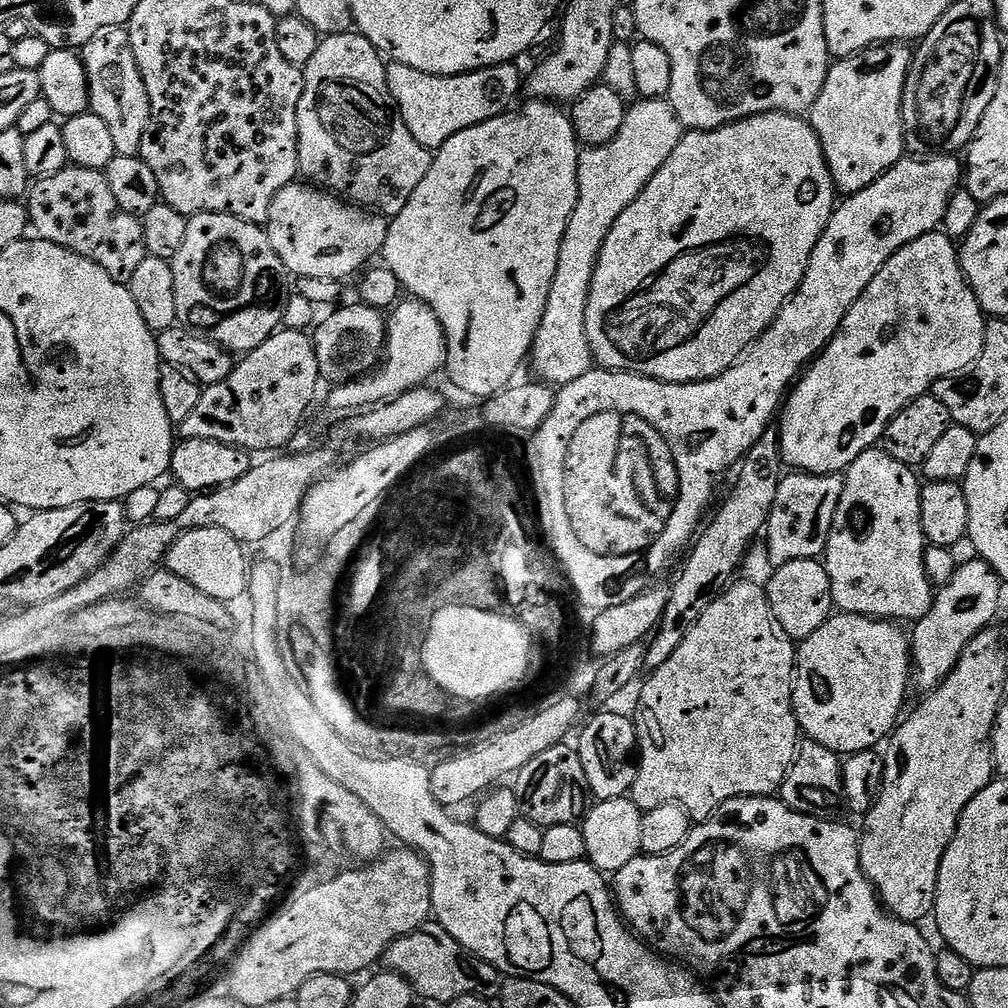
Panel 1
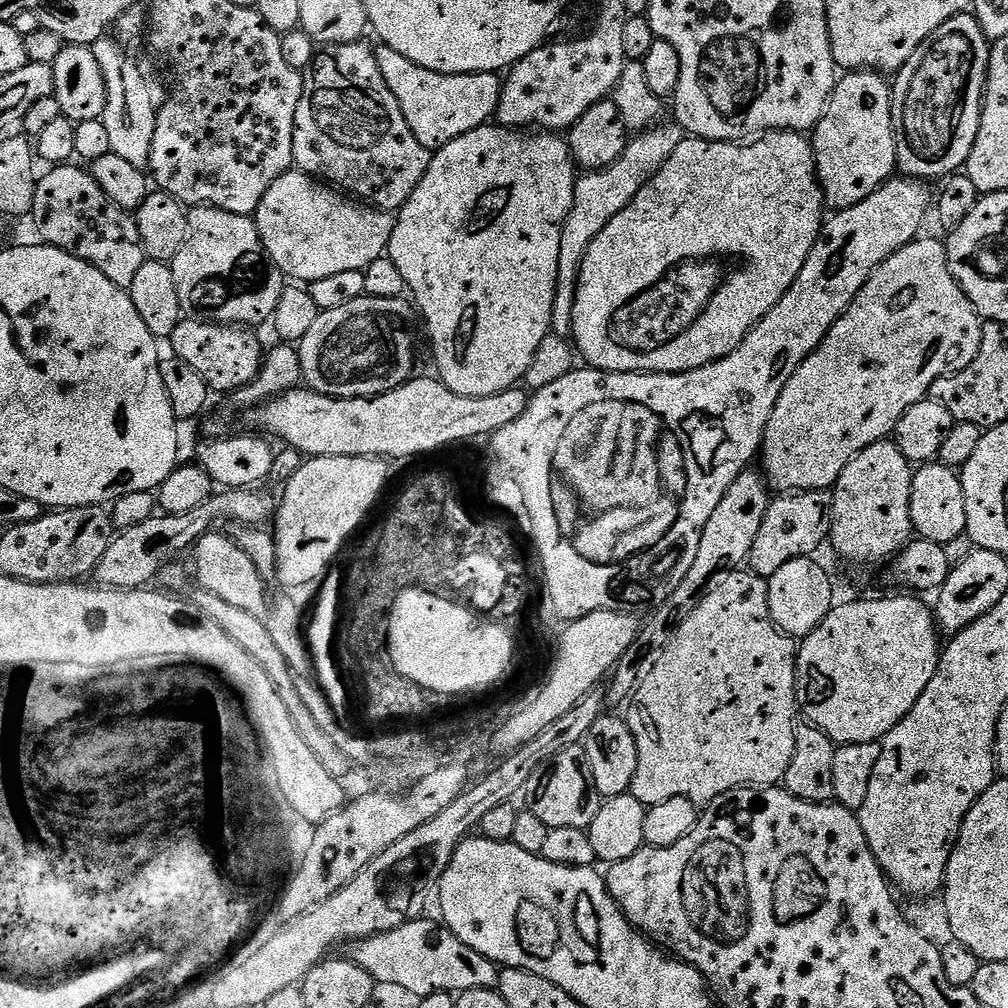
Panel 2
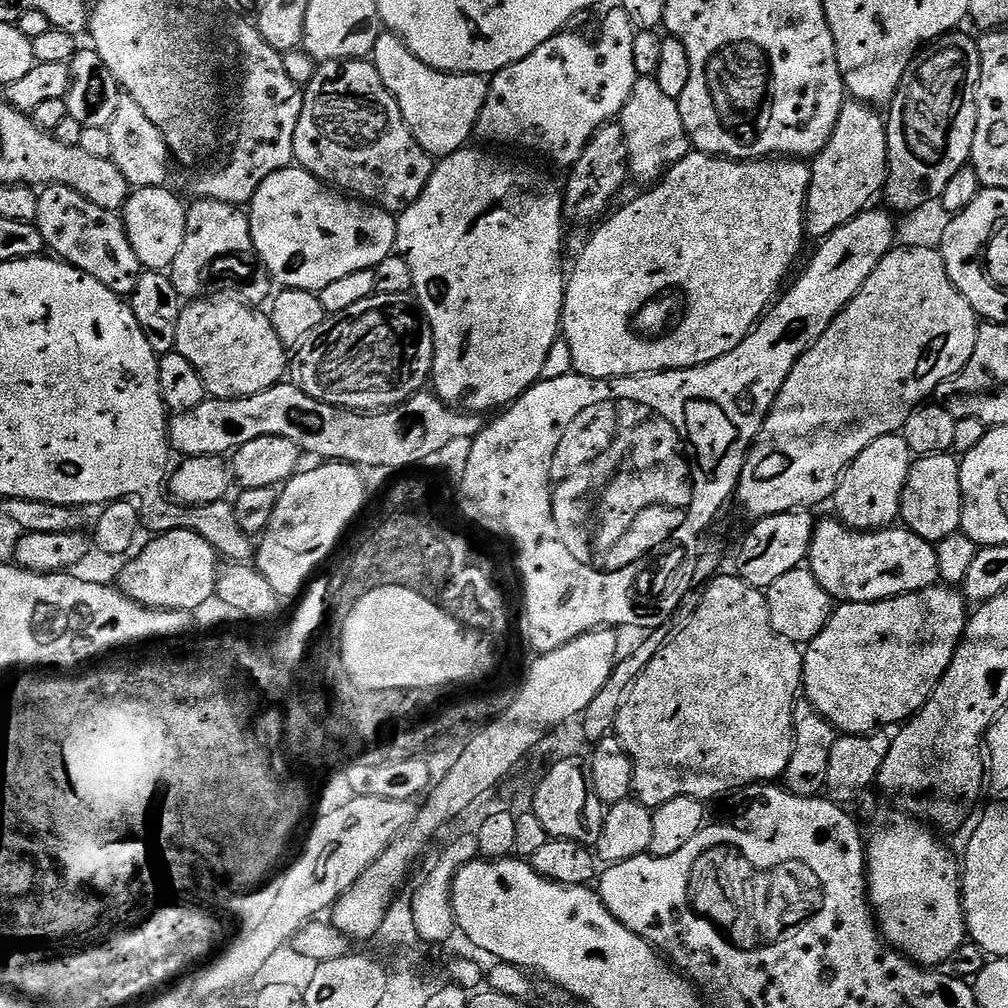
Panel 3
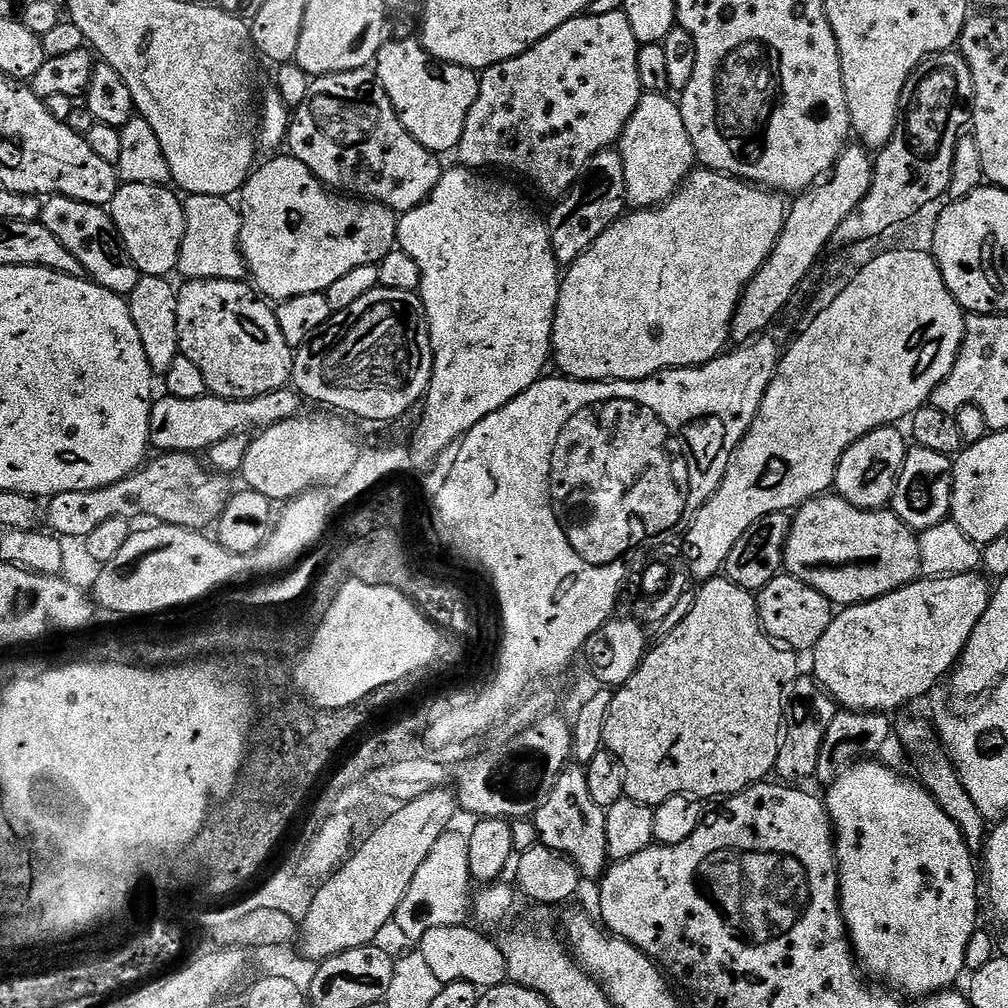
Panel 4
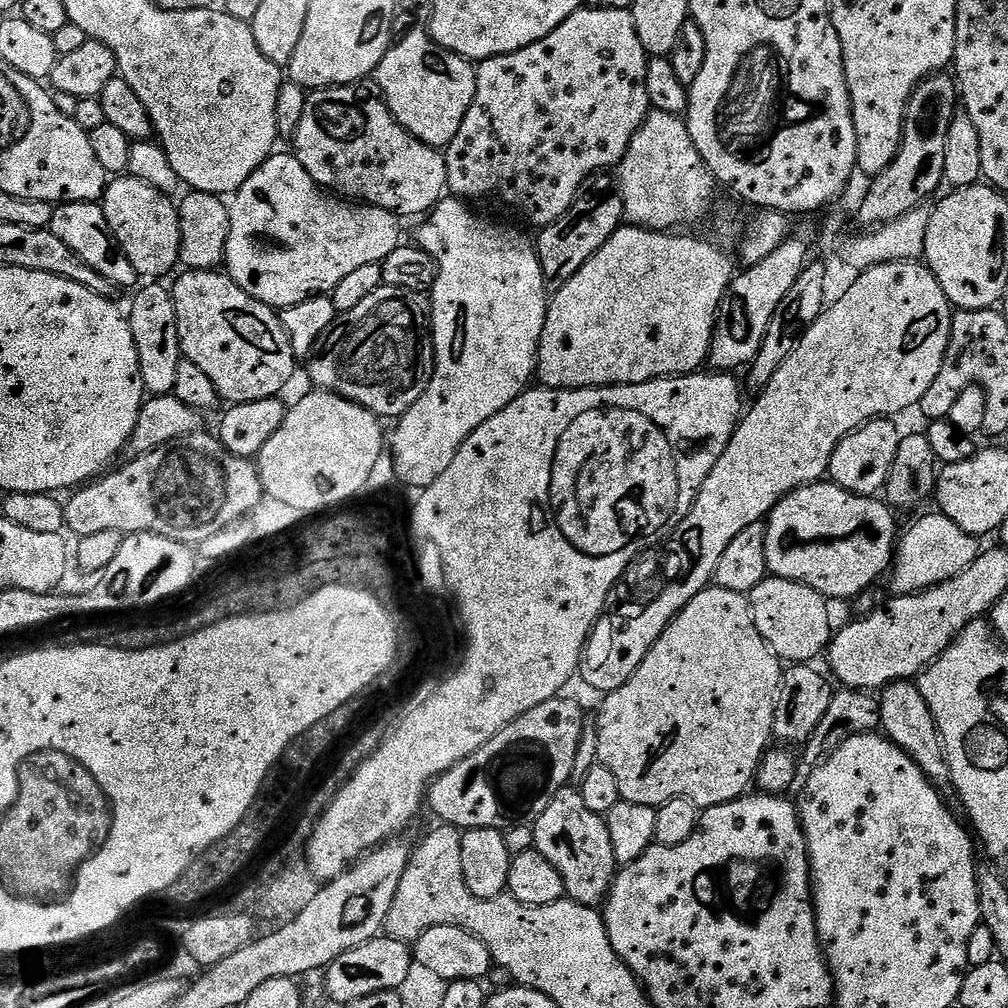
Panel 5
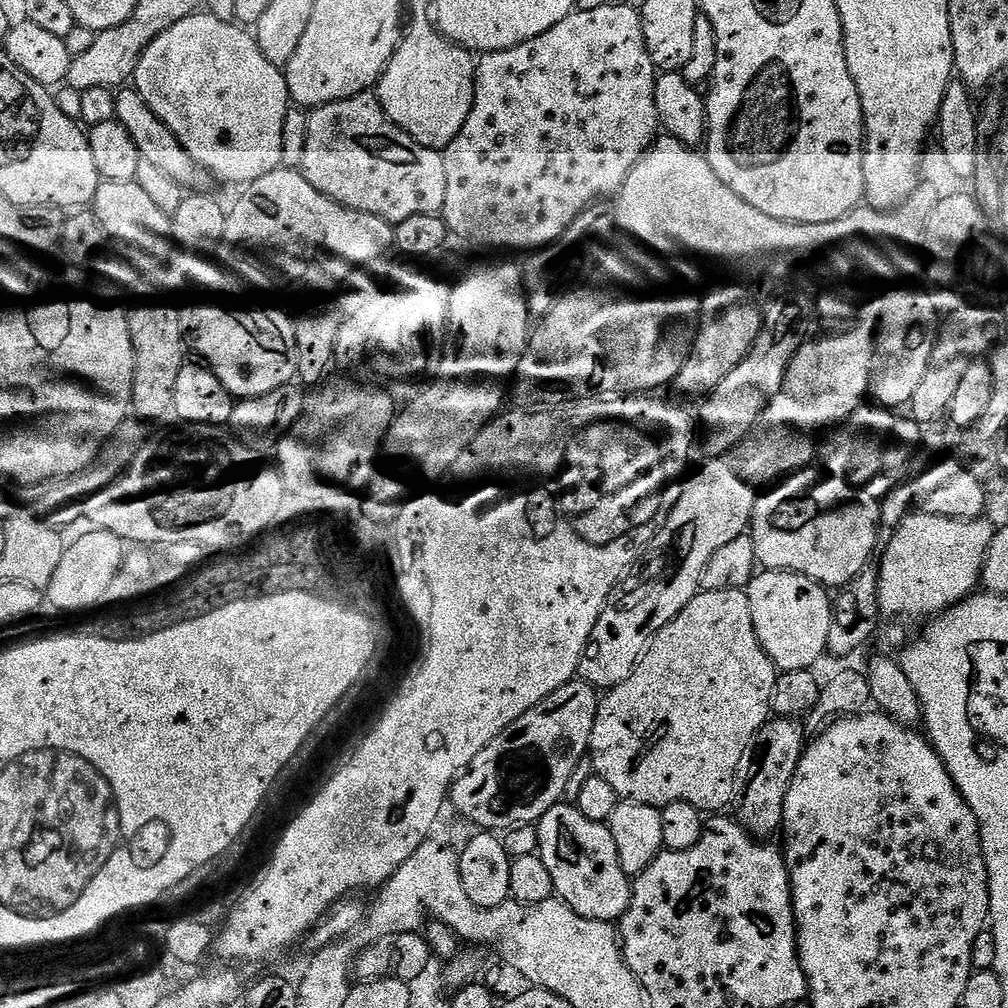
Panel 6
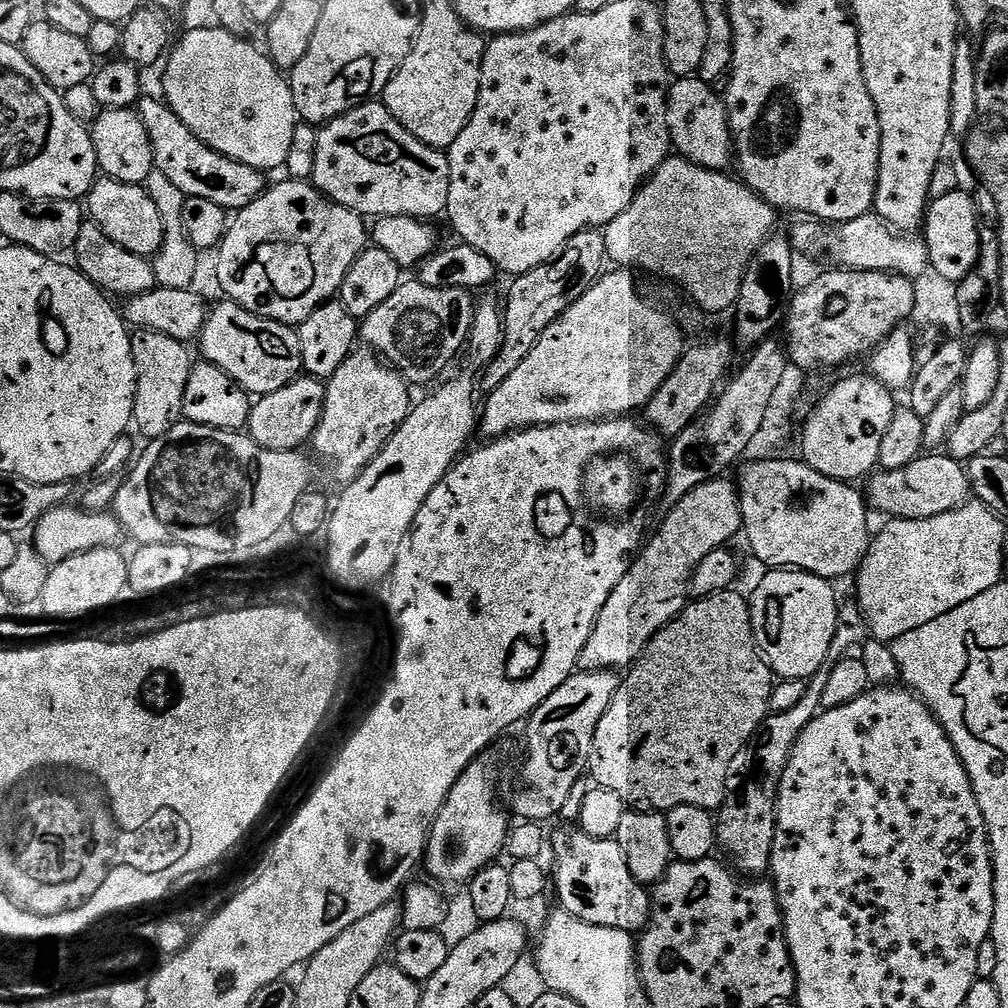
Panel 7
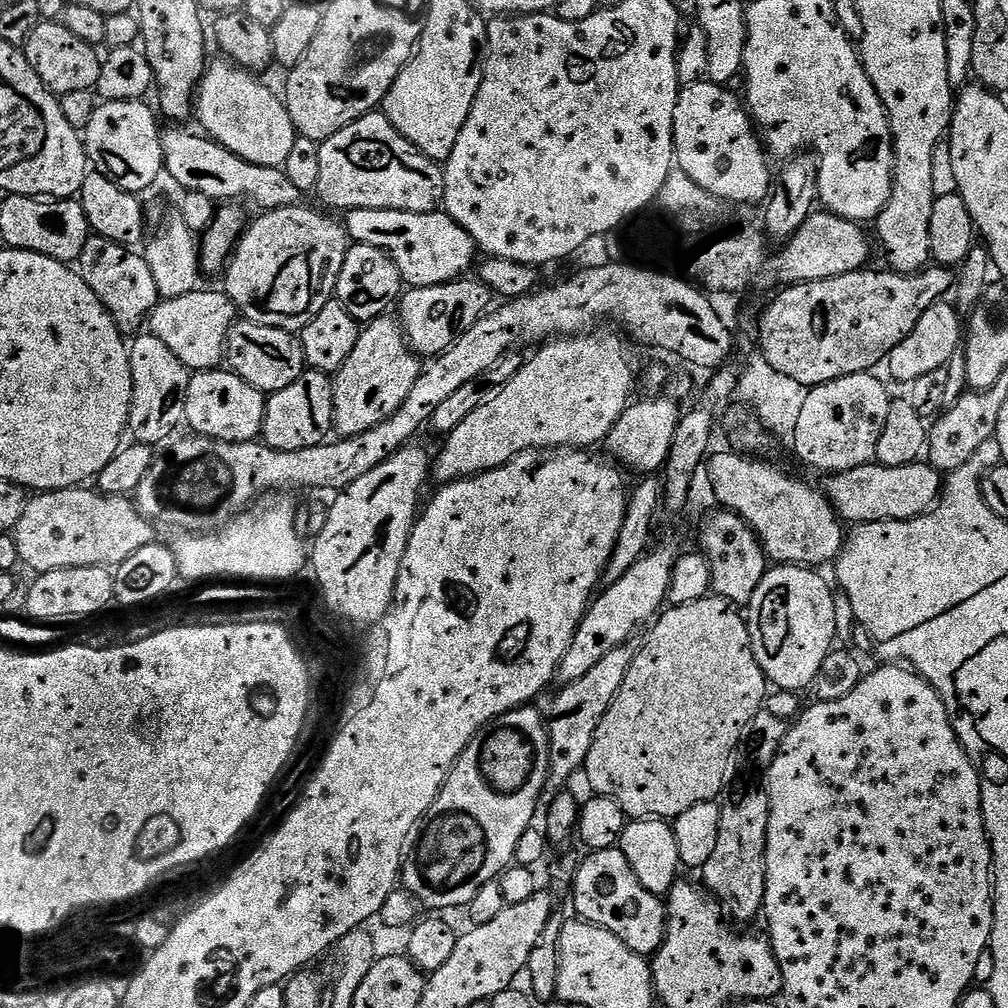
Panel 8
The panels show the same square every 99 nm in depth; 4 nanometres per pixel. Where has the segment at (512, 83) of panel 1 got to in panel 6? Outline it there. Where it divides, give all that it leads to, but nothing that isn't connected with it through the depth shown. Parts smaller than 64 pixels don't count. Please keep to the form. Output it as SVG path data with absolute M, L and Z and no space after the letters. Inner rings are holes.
M439 31L420 32L413 40L405 39L392 55L392 61L381 76L378 85L378 99L384 113L401 130L409 132L415 140L427 148L443 150L462 130L476 97L476 66L473 53L460 44L455 44Z

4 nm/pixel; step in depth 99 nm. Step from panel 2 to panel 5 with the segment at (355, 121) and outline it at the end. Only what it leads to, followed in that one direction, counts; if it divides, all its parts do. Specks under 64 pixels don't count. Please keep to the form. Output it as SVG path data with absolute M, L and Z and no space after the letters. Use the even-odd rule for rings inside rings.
M375 83L339 84L336 88L315 89L308 97L306 110L302 110L302 122L298 122L294 143L294 155L300 159L310 178L314 178L321 188L341 197L395 212L400 218L423 217L445 199L448 175L444 152L424 144L395 120Z

